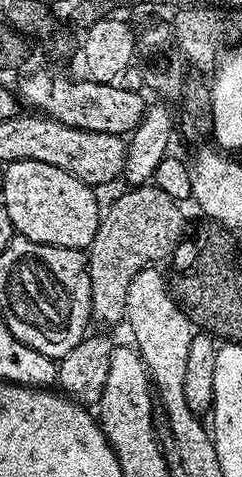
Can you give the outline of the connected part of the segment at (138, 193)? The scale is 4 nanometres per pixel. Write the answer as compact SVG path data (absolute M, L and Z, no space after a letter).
M147 183L145 185L140 185L137 187L130 187L125 190L127 193L122 193L114 202L110 205L110 210L103 212L101 214L100 220L98 222L98 230L96 235L92 239L90 248L88 250L88 268L90 270L90 312L92 314L93 320L103 321L106 325L122 325L125 315L126 315L126 300L128 299L128 283L137 275L139 271L147 268L151 263L162 263L162 261L171 256L174 250L178 248L178 242L183 240L184 233L182 233L182 228L185 227L186 221L182 218L183 206L179 202L172 199L172 195L168 195L164 191L160 191L160 187L156 187L153 183Z

